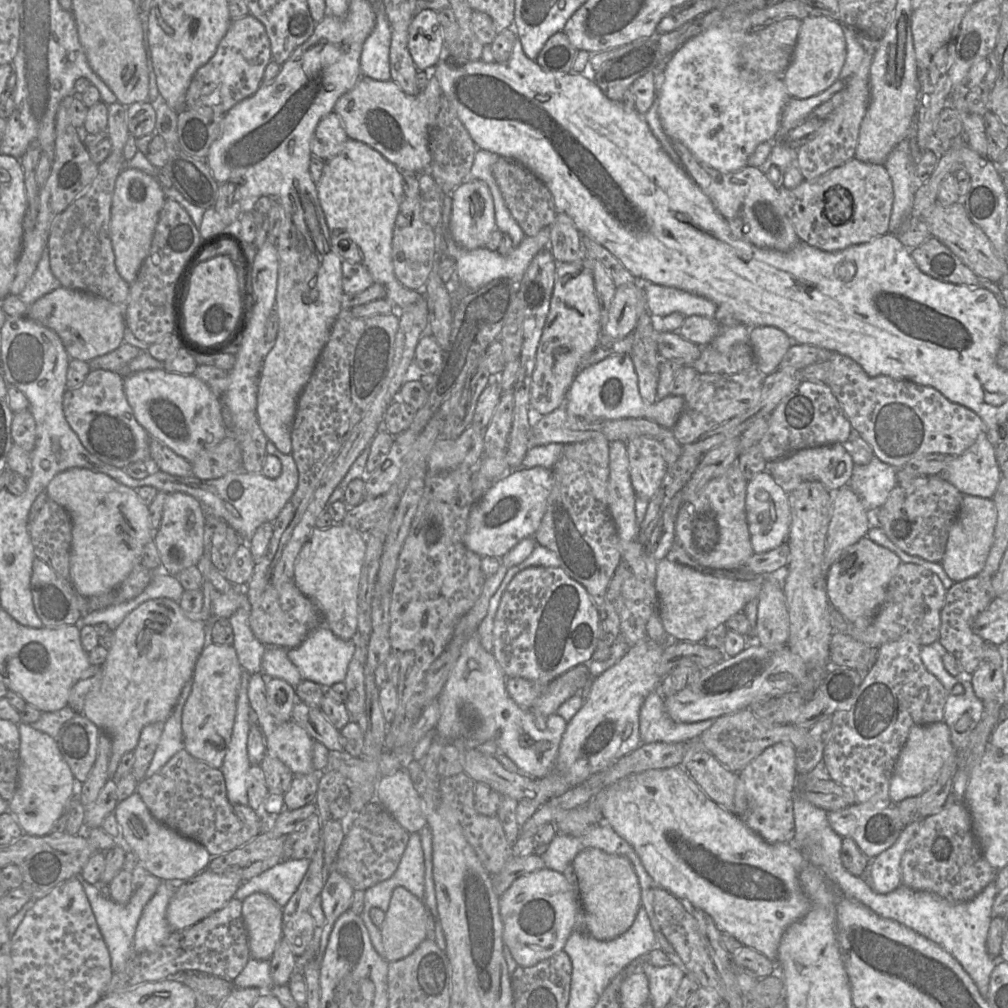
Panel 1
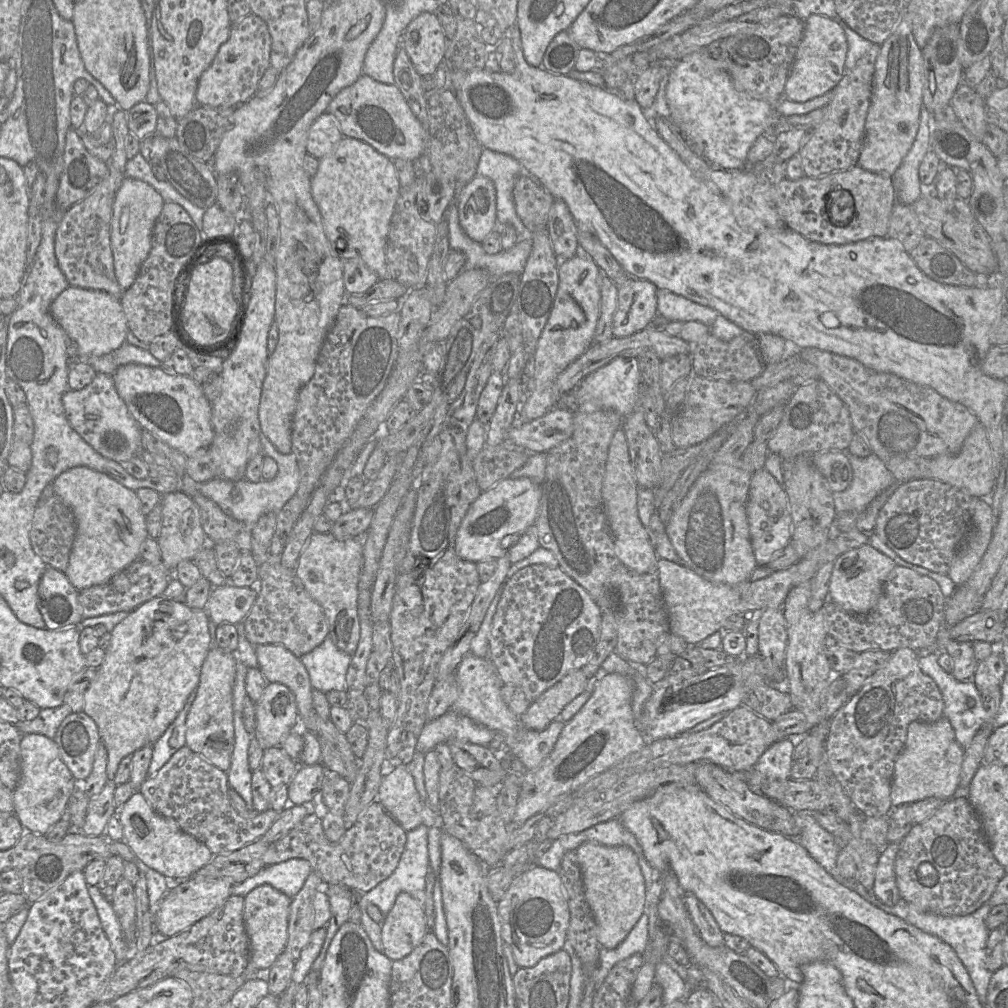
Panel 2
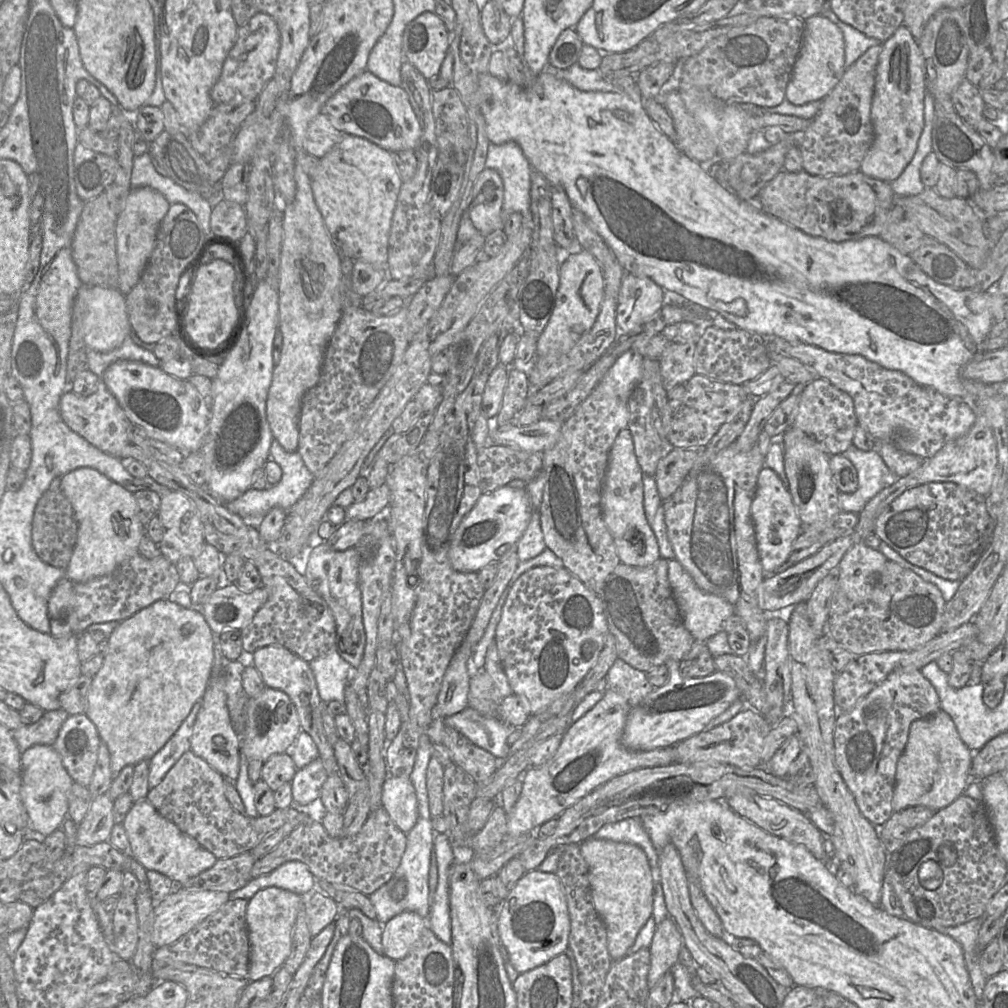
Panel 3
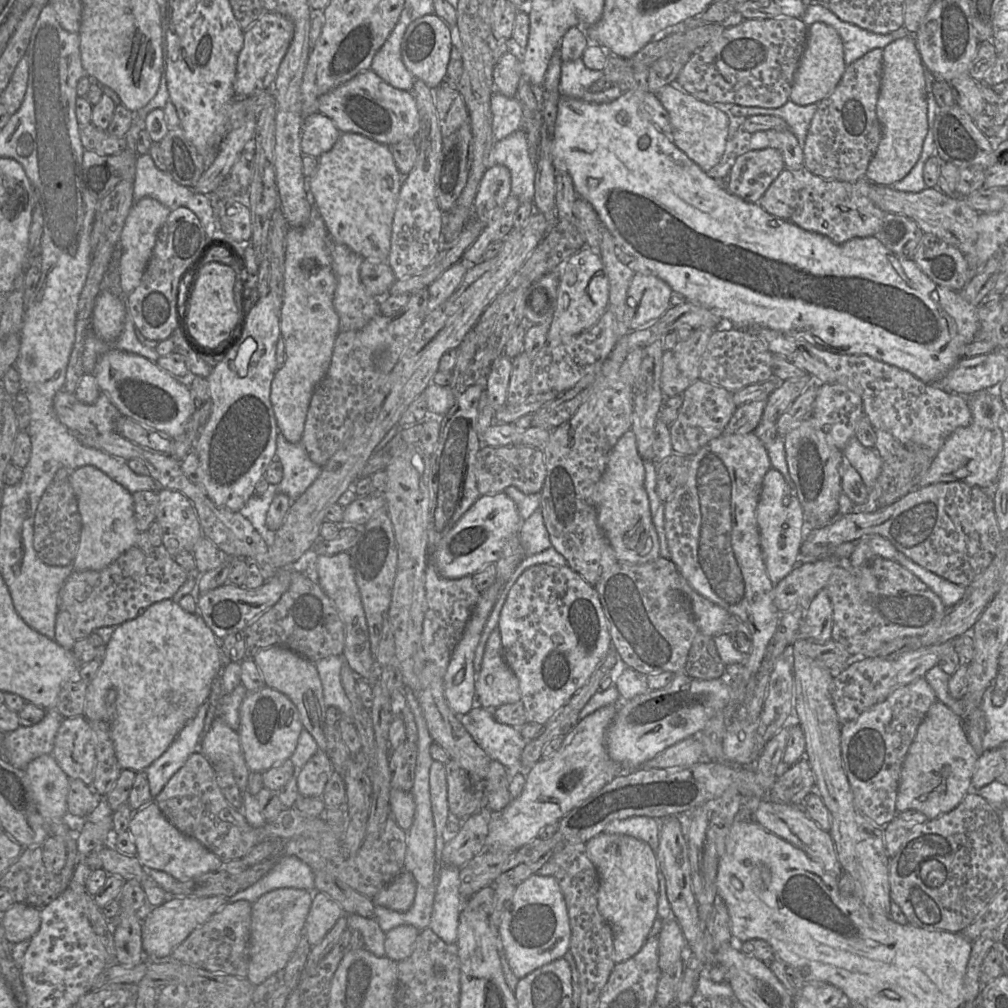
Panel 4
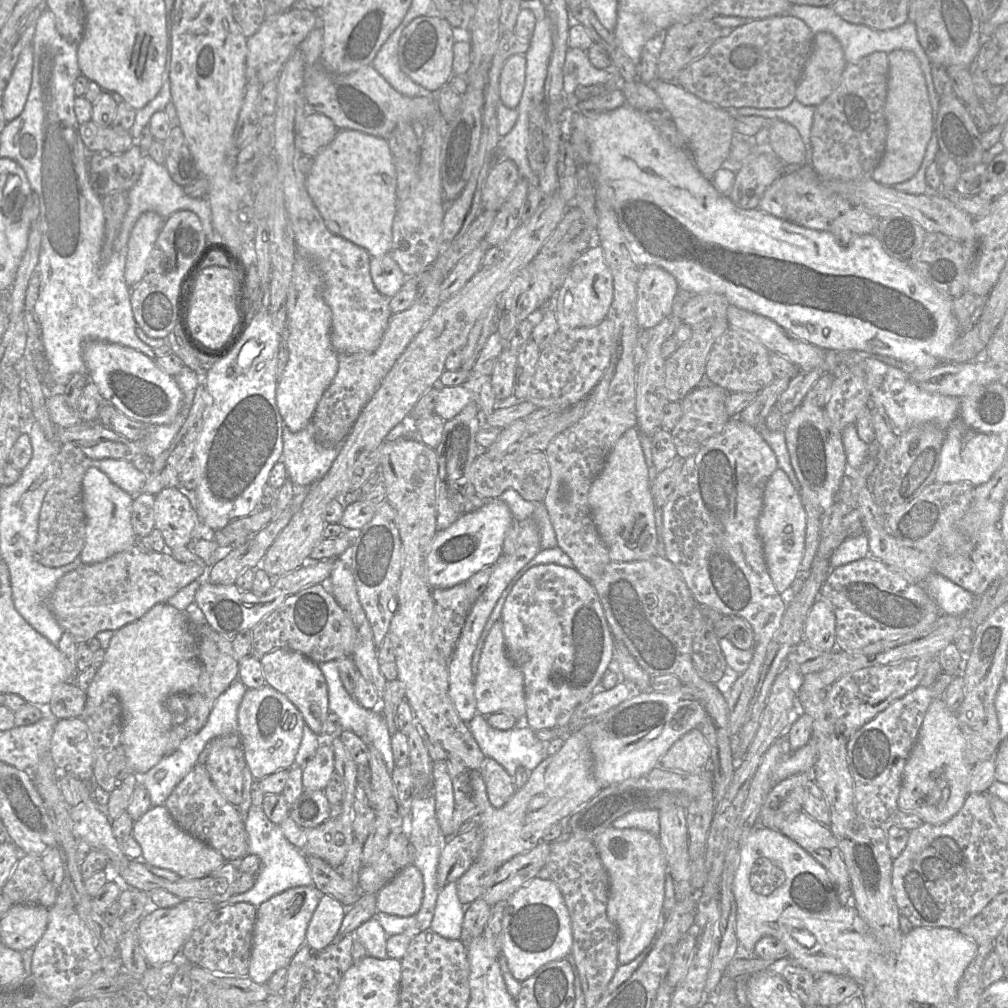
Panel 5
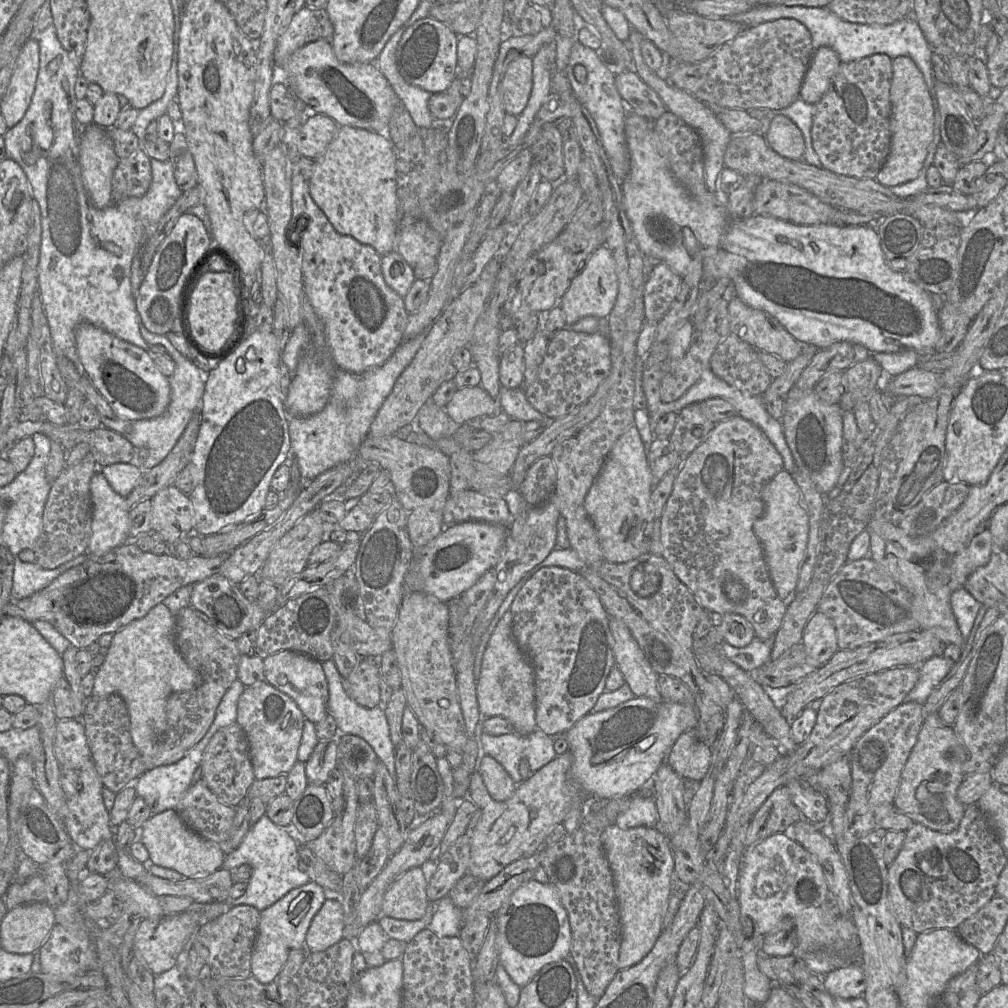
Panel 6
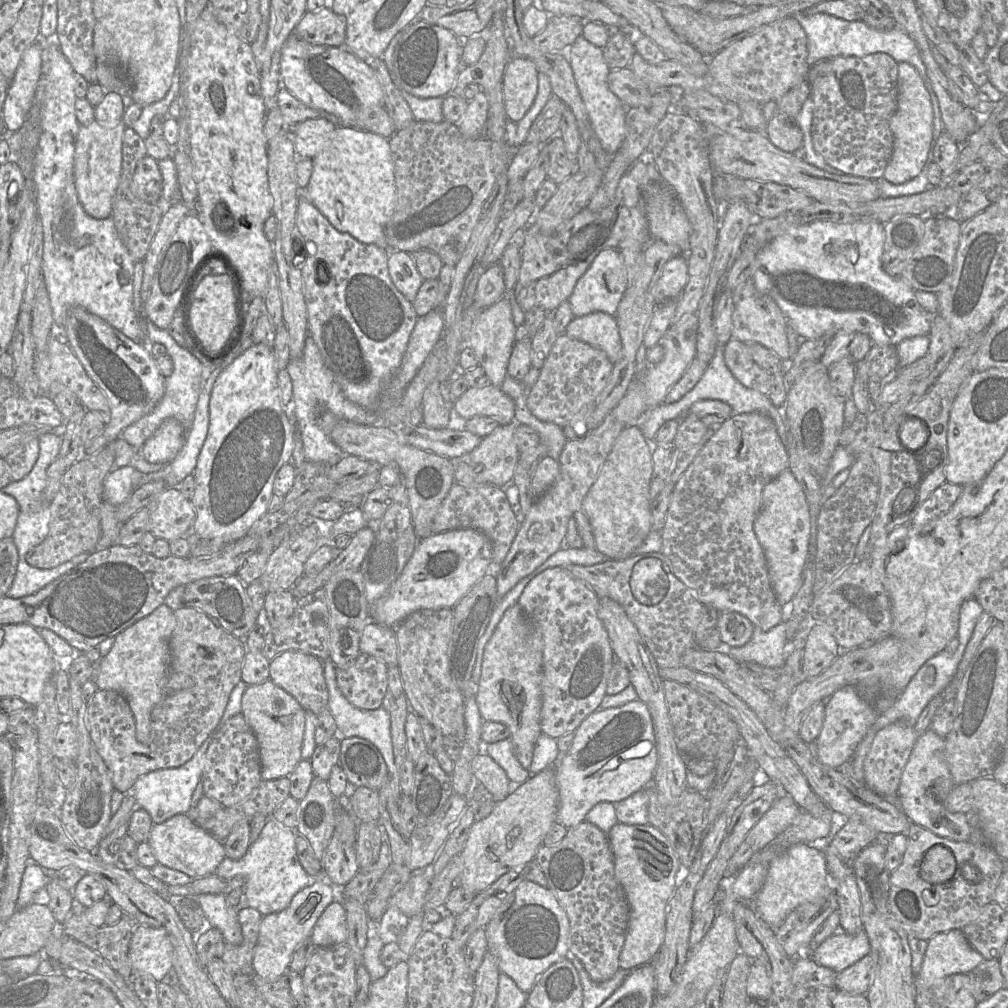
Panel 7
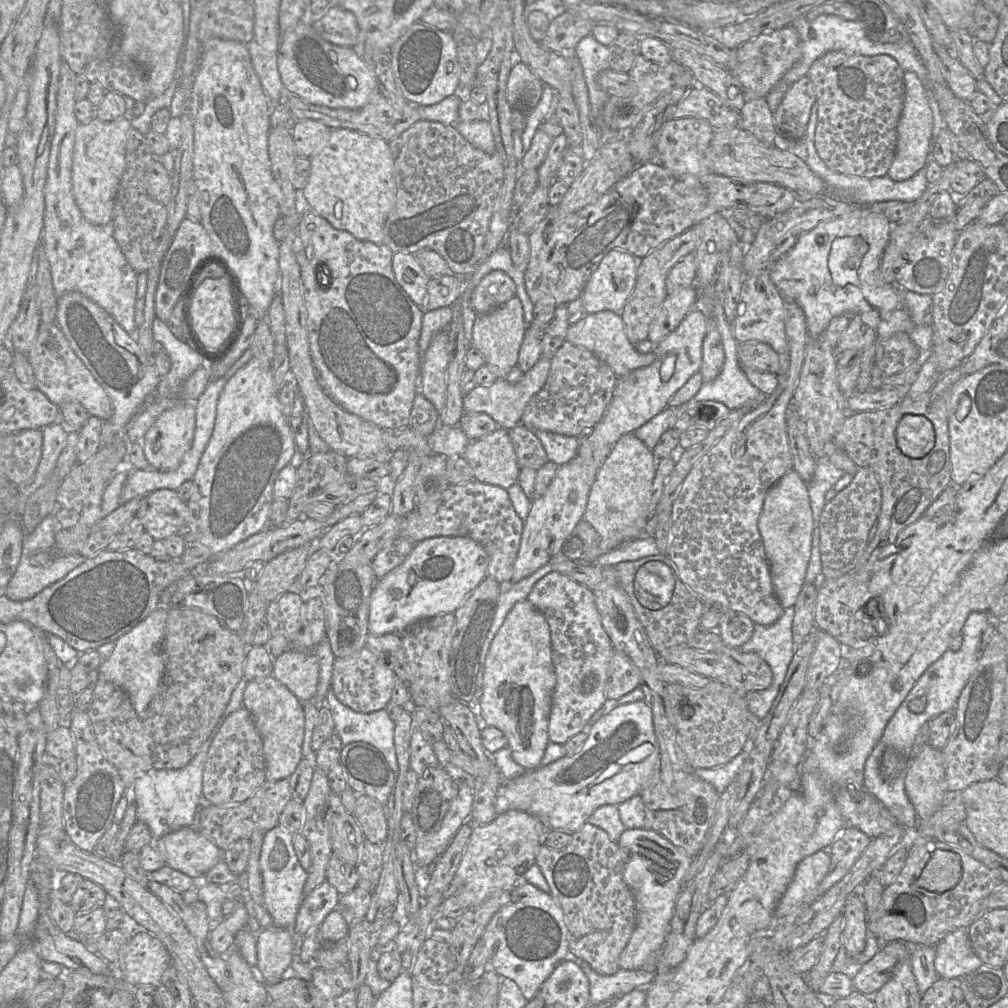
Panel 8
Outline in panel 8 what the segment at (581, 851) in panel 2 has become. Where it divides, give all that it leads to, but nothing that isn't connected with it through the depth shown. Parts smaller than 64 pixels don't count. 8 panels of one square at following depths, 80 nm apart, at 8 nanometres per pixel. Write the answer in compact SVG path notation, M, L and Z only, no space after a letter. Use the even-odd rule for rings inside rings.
M626 828L617 843L629 855L622 876L633 893L637 910L636 927L620 954L619 967L633 970L648 963L651 955L657 954L663 947L676 899L694 858L659 833L645 828Z

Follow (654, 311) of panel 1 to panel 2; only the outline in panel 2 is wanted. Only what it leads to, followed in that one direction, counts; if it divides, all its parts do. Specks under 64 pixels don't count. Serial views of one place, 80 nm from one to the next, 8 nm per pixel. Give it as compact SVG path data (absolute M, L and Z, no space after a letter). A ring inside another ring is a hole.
M657 289L657 315L668 321L698 321L712 327L719 313L667 289Z

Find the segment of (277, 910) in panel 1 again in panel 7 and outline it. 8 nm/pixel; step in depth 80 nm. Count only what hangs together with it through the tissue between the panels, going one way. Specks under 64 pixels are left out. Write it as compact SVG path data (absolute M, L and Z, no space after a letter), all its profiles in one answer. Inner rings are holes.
M325 878L312 879L308 886L294 895L286 909L263 916L253 953L254 975L272 982L288 972L293 953L305 939L310 938L313 927L325 908L333 901L340 900L337 889Z

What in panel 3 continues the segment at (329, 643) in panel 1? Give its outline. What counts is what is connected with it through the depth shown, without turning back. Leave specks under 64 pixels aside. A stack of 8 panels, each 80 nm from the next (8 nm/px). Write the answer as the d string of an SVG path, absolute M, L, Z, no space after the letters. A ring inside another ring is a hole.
M331 649L308 663L321 700L345 703L345 688L352 680L352 671L355 668L340 656L337 649Z

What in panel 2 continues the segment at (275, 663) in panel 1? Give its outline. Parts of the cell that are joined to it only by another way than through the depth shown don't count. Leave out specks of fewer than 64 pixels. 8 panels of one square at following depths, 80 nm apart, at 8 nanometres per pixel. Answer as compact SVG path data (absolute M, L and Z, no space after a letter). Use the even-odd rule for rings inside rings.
M260 644L255 646L258 668L268 683L281 683L295 696L300 720L316 713L309 674L300 658L283 645Z

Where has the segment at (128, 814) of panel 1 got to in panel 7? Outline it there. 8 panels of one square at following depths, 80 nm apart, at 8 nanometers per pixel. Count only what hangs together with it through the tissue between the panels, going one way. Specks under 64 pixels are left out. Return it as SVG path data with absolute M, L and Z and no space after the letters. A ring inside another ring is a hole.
M177 814L163 823L154 824L147 843L159 864L183 872L193 879L215 873L226 857L223 842L198 826L189 814Z

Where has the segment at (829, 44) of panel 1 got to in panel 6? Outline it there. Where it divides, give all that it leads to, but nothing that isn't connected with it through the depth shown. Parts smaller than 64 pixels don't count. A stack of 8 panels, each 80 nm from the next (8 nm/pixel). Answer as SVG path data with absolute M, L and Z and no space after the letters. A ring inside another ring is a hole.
M822 46L814 51L799 92L799 98L815 105L828 91L841 60L830 47Z

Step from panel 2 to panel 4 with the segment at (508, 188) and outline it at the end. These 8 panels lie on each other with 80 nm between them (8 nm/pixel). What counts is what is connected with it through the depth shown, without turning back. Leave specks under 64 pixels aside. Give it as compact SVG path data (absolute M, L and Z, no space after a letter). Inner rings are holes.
M523 129L495 141L491 149L491 163L508 168L511 174L511 195L516 196L520 204L533 201L535 164L529 156Z

